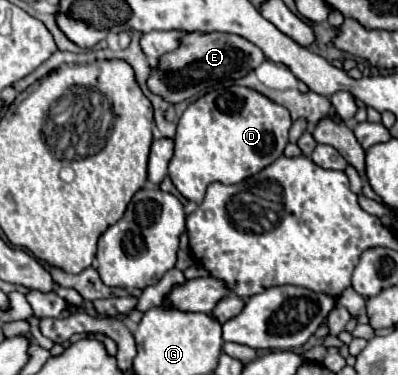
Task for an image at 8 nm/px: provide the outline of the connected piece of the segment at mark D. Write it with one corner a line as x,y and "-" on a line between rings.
230,86
222,90
212,90
204,94
202,98
198,98
196,102
192,102
178,120
176,136
174,136
174,156
168,164
170,180
186,200
200,204
210,182
238,184
258,174
262,168
270,166
274,160
278,160
284,152
284,146
288,144
290,126
292,126
290,112
284,106
270,102
266,96
262,96
260,92
252,88

